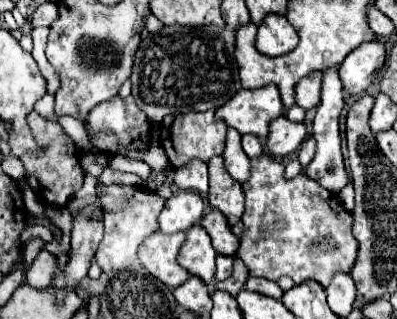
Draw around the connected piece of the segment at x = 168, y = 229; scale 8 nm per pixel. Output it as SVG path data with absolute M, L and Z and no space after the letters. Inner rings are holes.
M176 192L170 200L166 200L162 214L158 216L158 230L164 234L186 232L196 226L202 218L202 198L196 192Z

